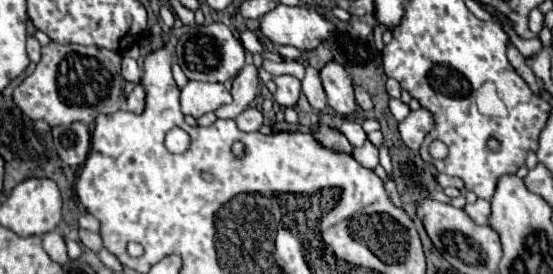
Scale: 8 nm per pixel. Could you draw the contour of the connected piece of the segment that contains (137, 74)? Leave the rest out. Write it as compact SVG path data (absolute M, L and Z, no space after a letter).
M123 57L123 79L129 81L129 83L141 81L141 67L131 57Z

